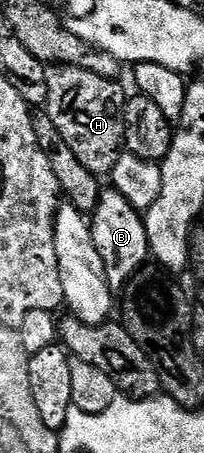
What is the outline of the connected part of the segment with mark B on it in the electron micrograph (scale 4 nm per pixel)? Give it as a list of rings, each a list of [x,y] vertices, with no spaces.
[[[110,186],[103,191],[98,200],[90,220],[90,229],[92,242],[96,242],[96,250],[100,250],[100,258],[104,262],[104,274],[108,278],[108,286],[115,294],[121,293],[131,278],[147,263],[150,256],[150,243],[143,213],[135,209],[124,194]]]

